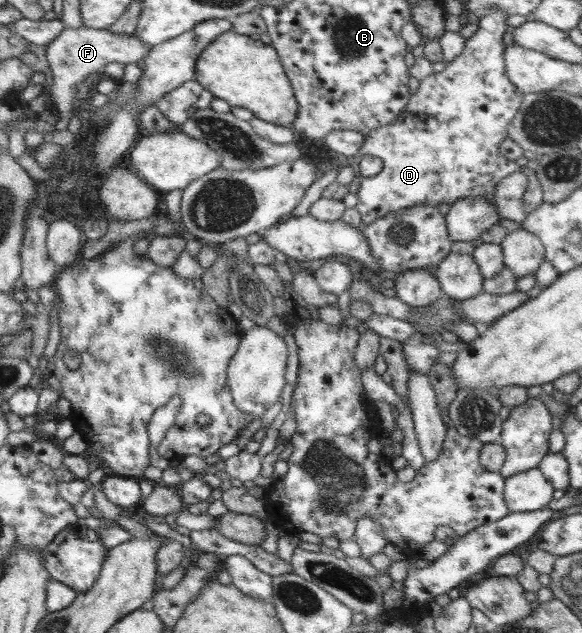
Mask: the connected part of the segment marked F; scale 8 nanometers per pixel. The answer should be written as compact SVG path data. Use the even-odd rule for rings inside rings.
M81 26L75 29L63 28L59 35L45 47L45 55L49 62L53 75L53 85L49 97L58 113L58 121L54 128L58 131L67 130L72 113L73 92L77 85L89 77L102 75L103 69L108 63L137 63L139 59L145 59L151 45L141 43L135 35L121 37L117 33L111 33L105 29L91 29Z

